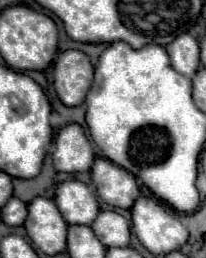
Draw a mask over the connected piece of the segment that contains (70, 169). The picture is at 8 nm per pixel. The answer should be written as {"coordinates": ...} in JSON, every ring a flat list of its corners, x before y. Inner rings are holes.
{"coordinates":[[66,125,58,131,56,135,56,141,54,141,56,149,52,153,52,159,54,159,54,167,56,171,62,171,62,173,86,173,90,171,90,167,94,165,94,149,88,141,88,137,84,135,82,127,80,125]]}

